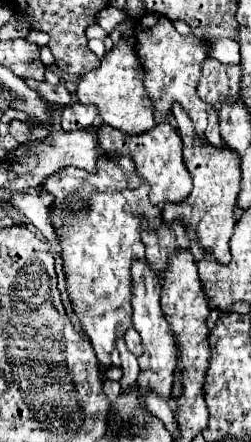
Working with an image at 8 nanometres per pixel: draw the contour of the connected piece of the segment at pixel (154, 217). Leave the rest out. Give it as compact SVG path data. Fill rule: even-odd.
M102 153L98 159L98 173L92 175L76 167L64 167L42 187L56 195L52 217L66 219L64 233L58 241L72 309L78 315L82 333L94 347L98 365L110 369L110 353L116 347L116 339L132 327L130 265L132 261L144 259L142 231L160 225L162 213L150 203L148 183L136 173L136 165L132 165L128 157L116 161ZM72 201L84 201L84 205L72 213Z

